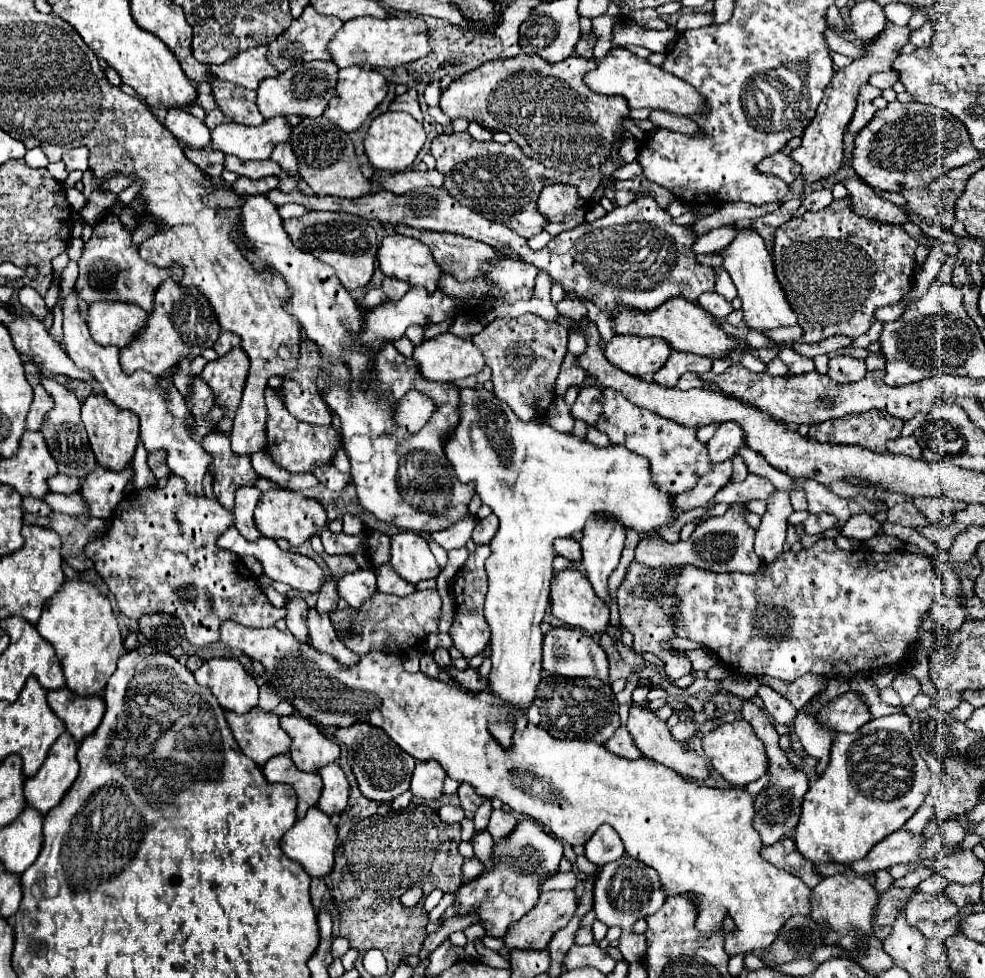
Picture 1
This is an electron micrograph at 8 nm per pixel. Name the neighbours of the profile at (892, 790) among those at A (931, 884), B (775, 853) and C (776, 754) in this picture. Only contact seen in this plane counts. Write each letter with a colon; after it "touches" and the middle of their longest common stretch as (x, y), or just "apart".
A: apart
B: touches (800, 851)
C: touches (801, 809)

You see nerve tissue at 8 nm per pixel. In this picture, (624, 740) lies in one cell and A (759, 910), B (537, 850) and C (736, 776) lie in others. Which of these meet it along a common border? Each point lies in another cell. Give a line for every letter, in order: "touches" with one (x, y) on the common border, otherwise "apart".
A: touches (620, 756)
B: apart
C: apart

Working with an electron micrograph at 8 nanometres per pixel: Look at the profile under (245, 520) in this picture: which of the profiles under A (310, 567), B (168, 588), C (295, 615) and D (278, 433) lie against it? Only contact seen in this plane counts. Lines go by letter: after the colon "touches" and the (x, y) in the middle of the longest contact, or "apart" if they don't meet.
A: touches (243, 536)
B: touches (234, 518)
C: apart
D: apart

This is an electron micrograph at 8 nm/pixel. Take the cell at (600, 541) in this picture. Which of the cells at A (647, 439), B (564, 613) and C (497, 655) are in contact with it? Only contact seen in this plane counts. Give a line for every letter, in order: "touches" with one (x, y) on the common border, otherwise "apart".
A: apart
B: touches (594, 590)
C: touches (604, 514)

